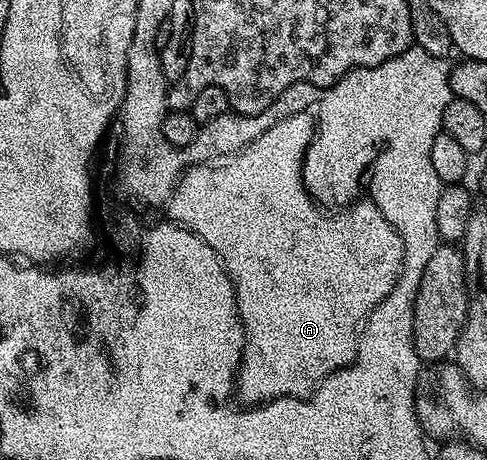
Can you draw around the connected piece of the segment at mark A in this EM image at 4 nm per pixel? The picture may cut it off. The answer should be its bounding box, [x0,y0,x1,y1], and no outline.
[167,110,405,401]

